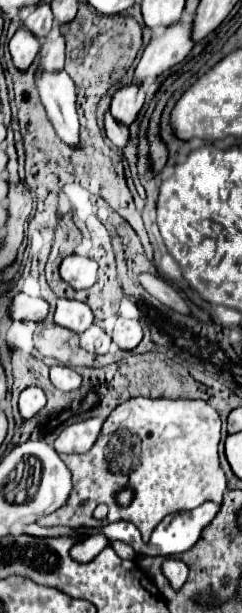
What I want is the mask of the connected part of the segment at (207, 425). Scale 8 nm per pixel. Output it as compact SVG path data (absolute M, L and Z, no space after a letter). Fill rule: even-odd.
M131 398L117 406L109 418L105 420L101 434L93 448L85 454L61 454L61 460L67 464L73 476L73 490L67 498L63 508L55 510L49 516L37 520L41 526L105 526L117 520L131 520L139 526L143 542L149 540L153 528L167 516L185 508L201 506L203 502L221 502L225 492L225 474L219 464L217 444L219 444L219 430L221 420L219 414L205 402L205 400L167 400L167 398ZM125 486L135 490L135 498L129 508L121 508L115 502L115 494L121 492ZM99 504L109 506L109 514L103 520L93 516L93 510Z

